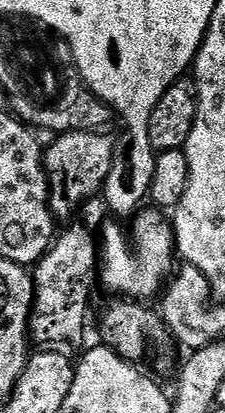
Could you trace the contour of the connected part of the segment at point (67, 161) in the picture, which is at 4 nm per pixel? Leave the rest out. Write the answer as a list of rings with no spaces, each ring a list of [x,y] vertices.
[[[71,131],[65,135],[55,136],[44,151],[44,170],[48,172],[48,206],[53,216],[68,215],[72,203],[76,207],[83,205],[104,190],[104,183],[110,173],[115,157],[115,138],[99,131]]]

